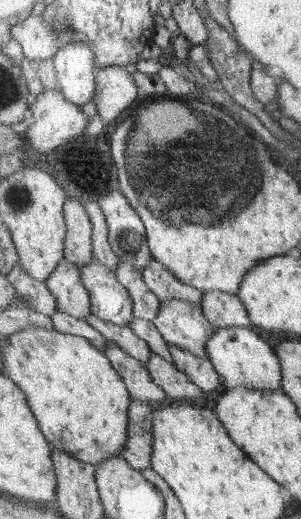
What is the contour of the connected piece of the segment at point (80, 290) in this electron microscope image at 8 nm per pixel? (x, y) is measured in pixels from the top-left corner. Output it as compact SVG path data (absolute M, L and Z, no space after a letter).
M69 259L61 261L46 280L47 286L58 302L58 310L79 320L87 320L92 314L89 291L82 281L82 271Z

